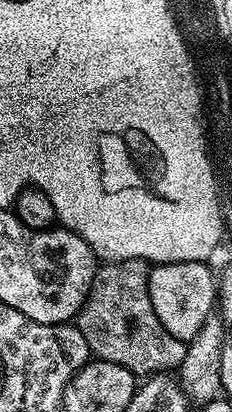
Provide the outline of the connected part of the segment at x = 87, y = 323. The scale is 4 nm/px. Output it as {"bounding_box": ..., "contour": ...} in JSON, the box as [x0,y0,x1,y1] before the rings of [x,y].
{"bounding_box":[74,259,188,375],"contour":[[[138,259],[101,264],[74,324],[82,331],[93,358],[118,363],[137,375],[168,375],[179,370],[188,346],[182,339],[174,339],[162,327],[158,315],[154,315],[148,286],[149,268],[149,262]]]}

